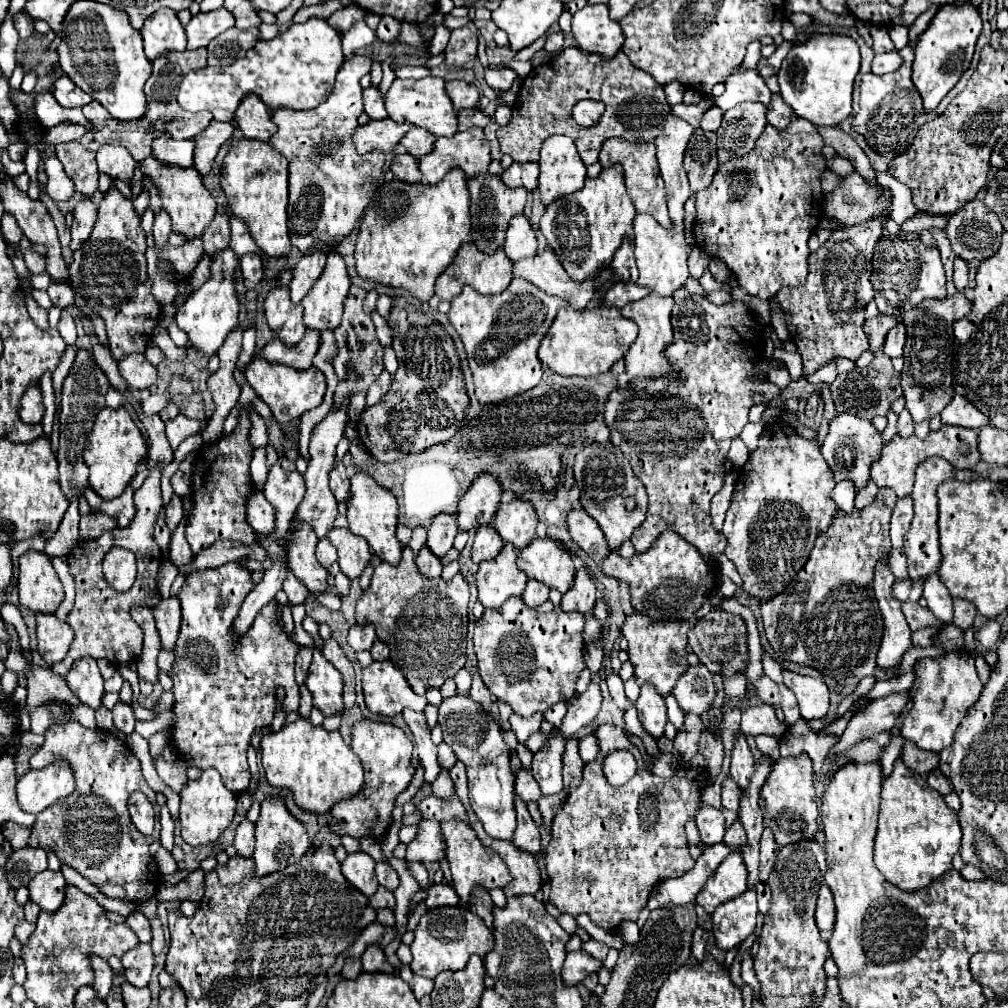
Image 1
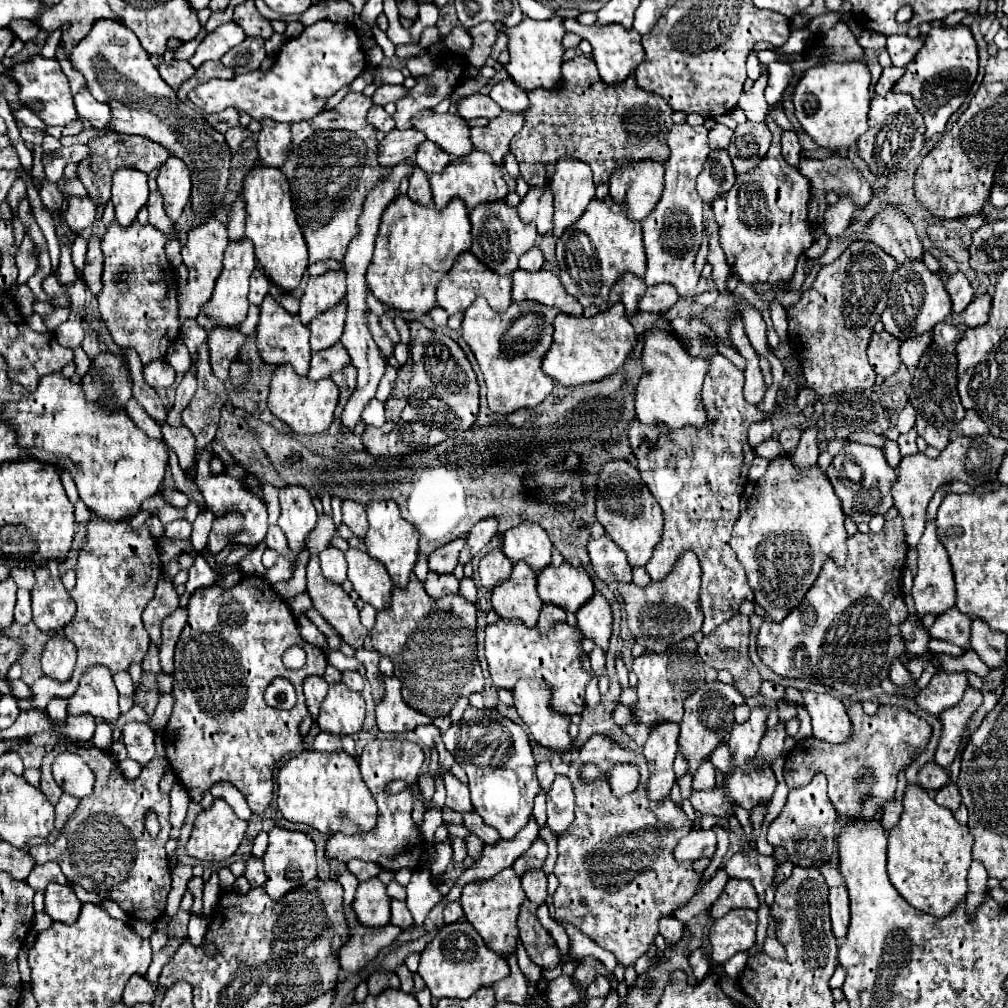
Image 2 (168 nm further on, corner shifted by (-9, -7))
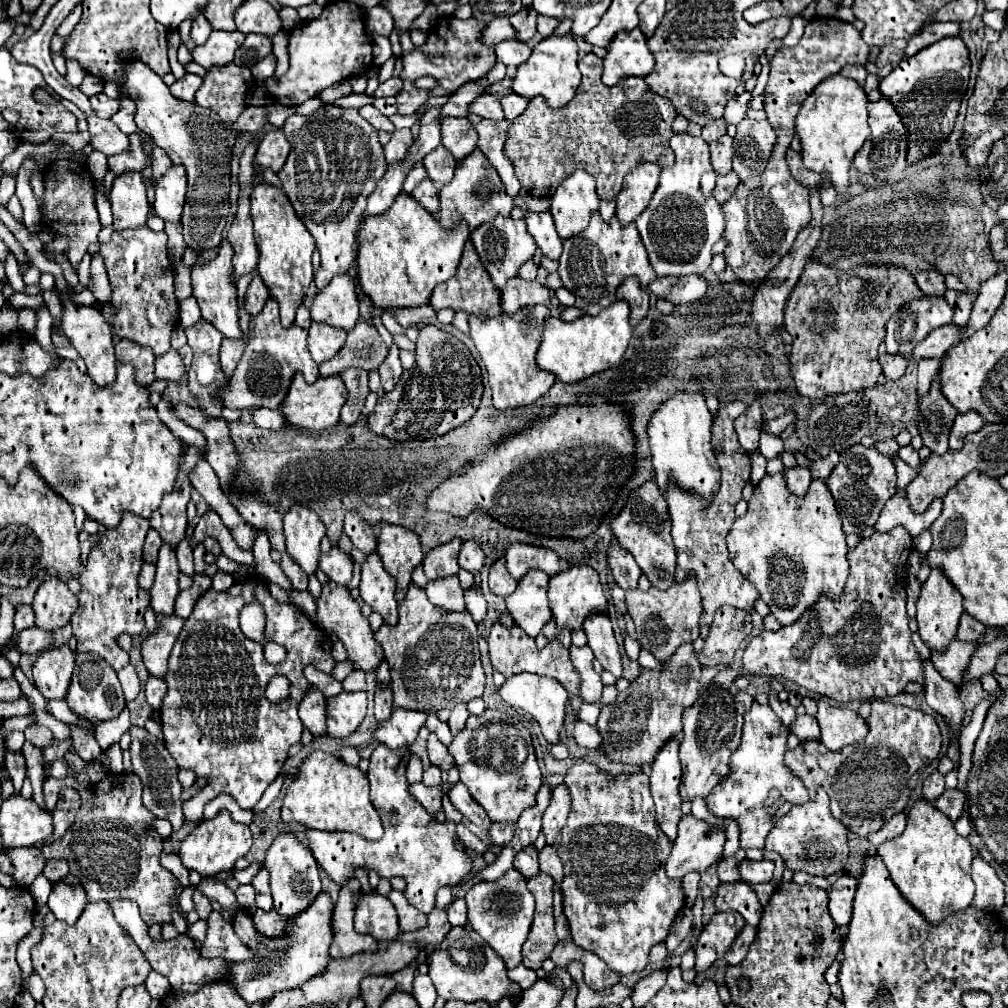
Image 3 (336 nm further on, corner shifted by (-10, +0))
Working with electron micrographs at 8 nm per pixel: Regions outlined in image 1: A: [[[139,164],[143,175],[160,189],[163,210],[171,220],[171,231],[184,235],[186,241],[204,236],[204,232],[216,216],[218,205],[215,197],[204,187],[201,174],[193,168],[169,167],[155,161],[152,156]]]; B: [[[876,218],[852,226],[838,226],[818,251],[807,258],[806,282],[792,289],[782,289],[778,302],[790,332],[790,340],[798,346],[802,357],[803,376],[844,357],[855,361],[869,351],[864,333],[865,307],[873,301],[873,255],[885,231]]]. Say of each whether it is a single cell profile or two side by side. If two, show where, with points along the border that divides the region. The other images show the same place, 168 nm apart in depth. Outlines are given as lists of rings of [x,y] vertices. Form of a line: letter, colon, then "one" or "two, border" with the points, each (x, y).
A: one
B: one

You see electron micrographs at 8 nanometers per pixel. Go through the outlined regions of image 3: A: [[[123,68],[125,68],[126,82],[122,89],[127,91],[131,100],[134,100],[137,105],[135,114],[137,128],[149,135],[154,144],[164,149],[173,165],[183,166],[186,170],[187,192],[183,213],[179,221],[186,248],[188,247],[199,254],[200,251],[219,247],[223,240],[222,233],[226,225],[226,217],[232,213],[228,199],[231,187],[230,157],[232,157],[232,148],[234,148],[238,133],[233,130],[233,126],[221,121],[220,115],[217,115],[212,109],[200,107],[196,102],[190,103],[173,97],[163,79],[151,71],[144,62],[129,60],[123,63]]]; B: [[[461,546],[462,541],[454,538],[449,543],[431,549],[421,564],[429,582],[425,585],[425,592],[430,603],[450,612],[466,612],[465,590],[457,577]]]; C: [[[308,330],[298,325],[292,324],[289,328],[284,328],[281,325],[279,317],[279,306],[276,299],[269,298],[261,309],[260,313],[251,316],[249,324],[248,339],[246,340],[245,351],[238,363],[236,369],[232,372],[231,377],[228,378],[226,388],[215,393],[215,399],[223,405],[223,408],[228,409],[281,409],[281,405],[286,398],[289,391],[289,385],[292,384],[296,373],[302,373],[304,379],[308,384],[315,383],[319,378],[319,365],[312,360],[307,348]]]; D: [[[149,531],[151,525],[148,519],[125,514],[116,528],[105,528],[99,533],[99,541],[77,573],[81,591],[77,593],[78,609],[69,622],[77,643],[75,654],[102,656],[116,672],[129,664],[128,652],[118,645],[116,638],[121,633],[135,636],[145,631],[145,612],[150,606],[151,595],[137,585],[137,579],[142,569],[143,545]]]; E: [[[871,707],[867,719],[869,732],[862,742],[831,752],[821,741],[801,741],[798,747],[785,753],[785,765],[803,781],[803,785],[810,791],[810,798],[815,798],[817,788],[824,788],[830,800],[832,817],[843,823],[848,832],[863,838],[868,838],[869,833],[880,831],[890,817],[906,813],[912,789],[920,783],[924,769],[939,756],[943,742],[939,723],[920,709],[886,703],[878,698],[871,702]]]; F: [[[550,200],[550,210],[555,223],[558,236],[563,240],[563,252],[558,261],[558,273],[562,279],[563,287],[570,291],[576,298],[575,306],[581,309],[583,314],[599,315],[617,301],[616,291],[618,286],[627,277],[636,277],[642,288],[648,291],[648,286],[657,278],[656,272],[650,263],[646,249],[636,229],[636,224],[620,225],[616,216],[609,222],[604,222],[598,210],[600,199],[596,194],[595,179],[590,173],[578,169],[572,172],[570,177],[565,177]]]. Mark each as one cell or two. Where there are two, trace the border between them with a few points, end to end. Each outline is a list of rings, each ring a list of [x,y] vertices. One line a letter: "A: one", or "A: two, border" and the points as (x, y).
A: one
B: two, border (456, 576), (435, 578), (429, 582)
C: one
D: one
E: one
F: two, border (597, 212), (590, 217), (587, 225), (578, 234), (563, 240)

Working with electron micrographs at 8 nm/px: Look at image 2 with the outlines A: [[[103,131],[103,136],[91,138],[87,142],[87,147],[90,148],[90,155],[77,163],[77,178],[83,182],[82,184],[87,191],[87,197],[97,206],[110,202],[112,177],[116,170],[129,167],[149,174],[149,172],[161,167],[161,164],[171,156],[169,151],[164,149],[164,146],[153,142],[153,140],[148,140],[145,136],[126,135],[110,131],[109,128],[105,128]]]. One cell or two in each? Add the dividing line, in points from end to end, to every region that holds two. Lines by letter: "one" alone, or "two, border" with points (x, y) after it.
A: one

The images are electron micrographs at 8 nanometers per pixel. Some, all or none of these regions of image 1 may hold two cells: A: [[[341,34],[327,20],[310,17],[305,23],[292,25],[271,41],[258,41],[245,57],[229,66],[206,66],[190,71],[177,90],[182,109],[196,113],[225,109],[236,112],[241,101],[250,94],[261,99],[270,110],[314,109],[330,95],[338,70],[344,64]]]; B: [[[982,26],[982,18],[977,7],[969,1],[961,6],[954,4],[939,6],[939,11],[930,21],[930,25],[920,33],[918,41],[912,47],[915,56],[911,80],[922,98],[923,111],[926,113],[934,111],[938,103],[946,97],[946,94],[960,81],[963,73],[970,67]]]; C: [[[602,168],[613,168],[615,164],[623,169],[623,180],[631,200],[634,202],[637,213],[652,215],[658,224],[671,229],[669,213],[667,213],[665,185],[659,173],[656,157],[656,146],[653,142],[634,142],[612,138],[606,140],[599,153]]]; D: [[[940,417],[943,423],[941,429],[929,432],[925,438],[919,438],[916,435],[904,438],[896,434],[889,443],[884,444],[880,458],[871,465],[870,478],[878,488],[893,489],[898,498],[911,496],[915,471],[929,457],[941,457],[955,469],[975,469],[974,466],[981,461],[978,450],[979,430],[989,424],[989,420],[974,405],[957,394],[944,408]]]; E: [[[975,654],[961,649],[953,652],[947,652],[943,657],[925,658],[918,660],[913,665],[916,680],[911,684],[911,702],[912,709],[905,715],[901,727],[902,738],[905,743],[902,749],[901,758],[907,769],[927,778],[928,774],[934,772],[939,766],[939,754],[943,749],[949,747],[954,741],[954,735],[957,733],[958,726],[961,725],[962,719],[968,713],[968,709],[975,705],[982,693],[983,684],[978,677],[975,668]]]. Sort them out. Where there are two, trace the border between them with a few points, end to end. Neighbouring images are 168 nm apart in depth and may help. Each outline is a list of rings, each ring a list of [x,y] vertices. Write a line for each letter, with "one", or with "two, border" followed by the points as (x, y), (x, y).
A: one
B: one
C: one
D: two, border (943, 425), (964, 426), (978, 430)
E: two, border (905, 740), (911, 740), (920, 748), (938, 754)

